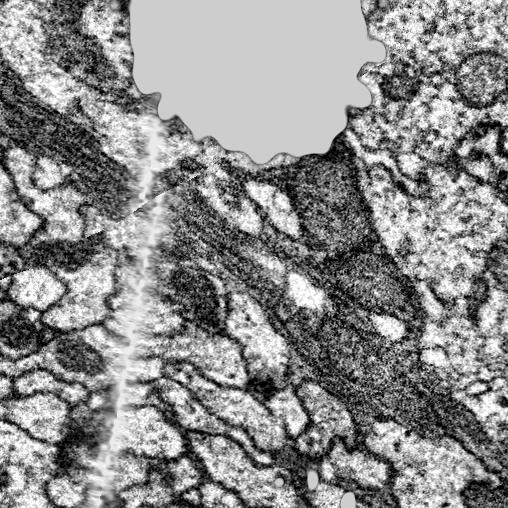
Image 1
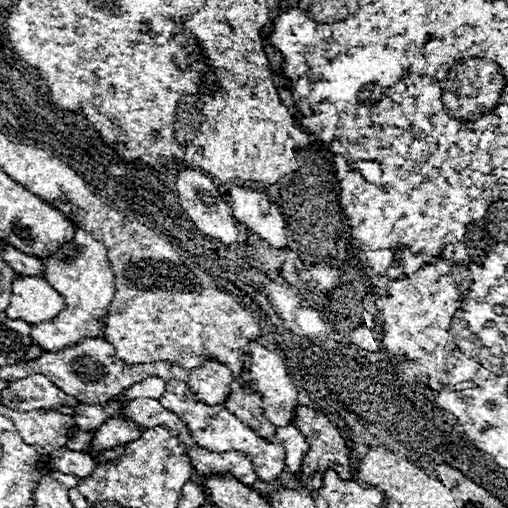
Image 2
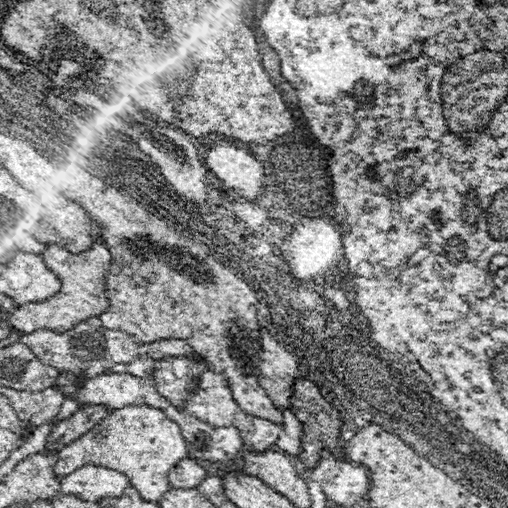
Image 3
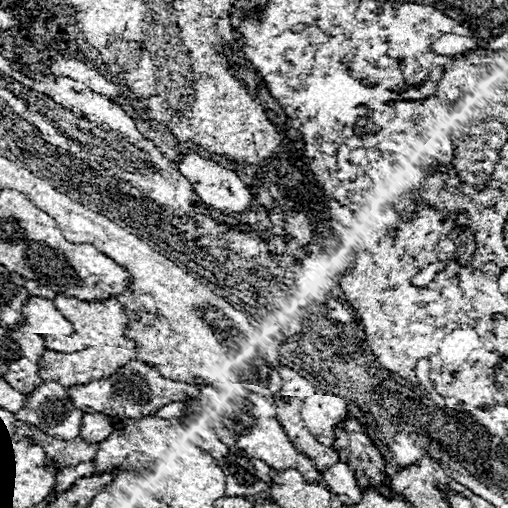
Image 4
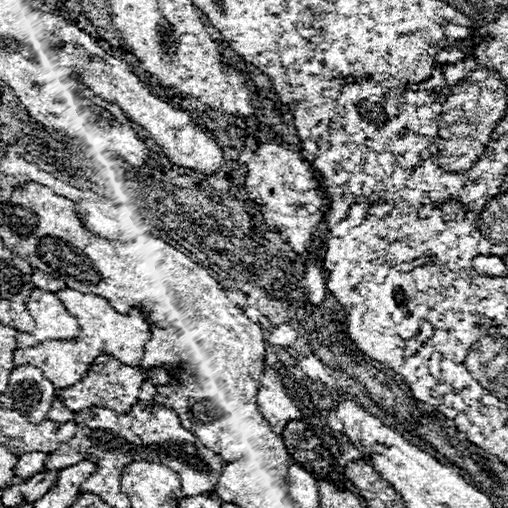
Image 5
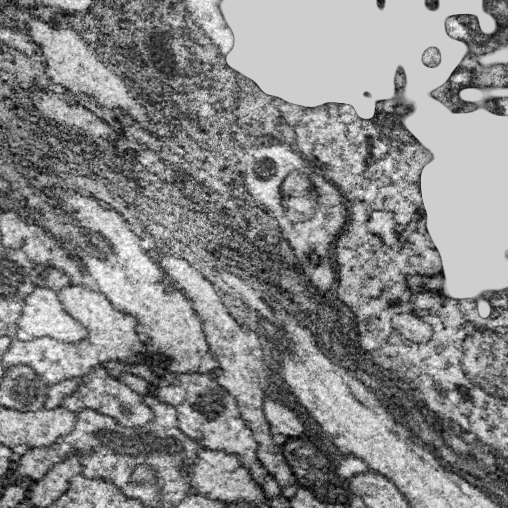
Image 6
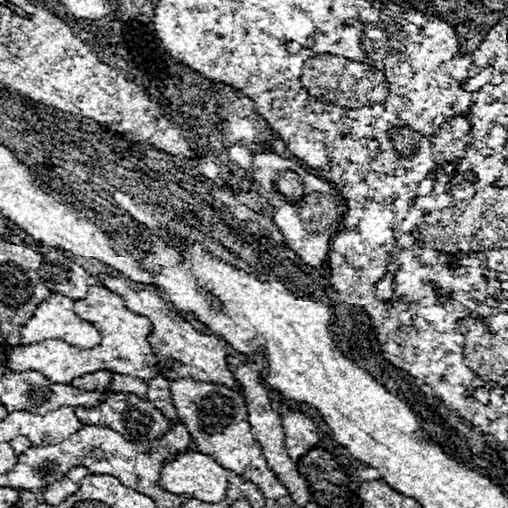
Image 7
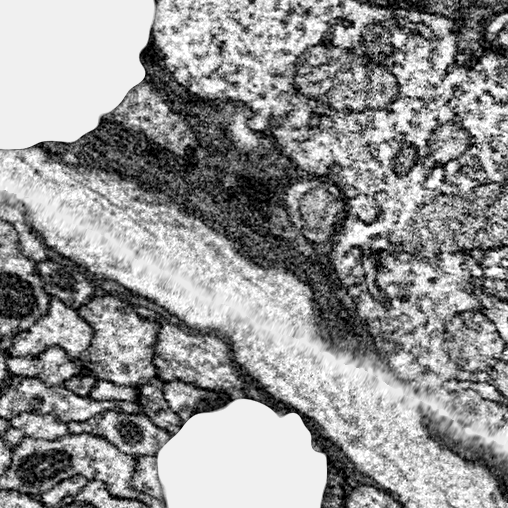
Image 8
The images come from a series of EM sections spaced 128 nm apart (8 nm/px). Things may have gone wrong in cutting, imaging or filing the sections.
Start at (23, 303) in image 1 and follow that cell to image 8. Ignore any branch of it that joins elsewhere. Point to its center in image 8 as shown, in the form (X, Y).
(62, 326)

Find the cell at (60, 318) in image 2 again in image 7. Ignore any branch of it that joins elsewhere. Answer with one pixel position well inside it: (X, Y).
(125, 348)

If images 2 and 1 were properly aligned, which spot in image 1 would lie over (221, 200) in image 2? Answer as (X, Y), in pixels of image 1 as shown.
(227, 177)

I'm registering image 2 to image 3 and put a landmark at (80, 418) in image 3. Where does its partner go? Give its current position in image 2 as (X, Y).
(88, 445)

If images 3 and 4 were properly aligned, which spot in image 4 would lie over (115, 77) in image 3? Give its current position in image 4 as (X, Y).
(125, 100)

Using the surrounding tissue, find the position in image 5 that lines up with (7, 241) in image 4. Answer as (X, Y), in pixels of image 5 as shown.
(9, 226)

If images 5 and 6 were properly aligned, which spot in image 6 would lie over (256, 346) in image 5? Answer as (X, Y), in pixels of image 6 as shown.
(260, 353)

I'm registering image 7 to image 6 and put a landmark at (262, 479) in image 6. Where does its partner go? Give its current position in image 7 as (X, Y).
(272, 480)

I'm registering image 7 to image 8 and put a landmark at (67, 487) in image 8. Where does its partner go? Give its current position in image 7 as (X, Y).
(70, 485)

